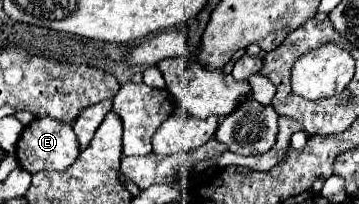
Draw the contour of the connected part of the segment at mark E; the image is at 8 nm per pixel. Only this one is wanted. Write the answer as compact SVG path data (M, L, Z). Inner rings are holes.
M51 117L33 119L31 125L27 125L23 129L21 139L17 143L19 165L23 169L27 169L29 173L37 173L37 171L45 171L45 169L47 171L63 171L76 161L80 152L79 142L73 132L71 123L57 121L57 119L51 119ZM29 167L35 167L35 169L31 171Z

